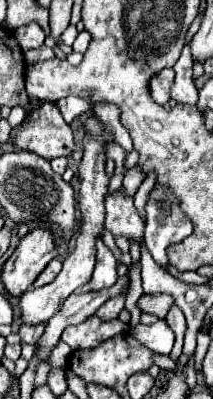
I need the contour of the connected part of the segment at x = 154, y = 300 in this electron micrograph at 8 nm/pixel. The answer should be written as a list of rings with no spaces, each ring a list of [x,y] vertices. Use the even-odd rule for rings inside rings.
[[[142,294],[138,300],[138,308],[140,312],[148,312],[148,314],[156,314],[158,318],[164,318],[172,302],[174,300],[168,294]]]

